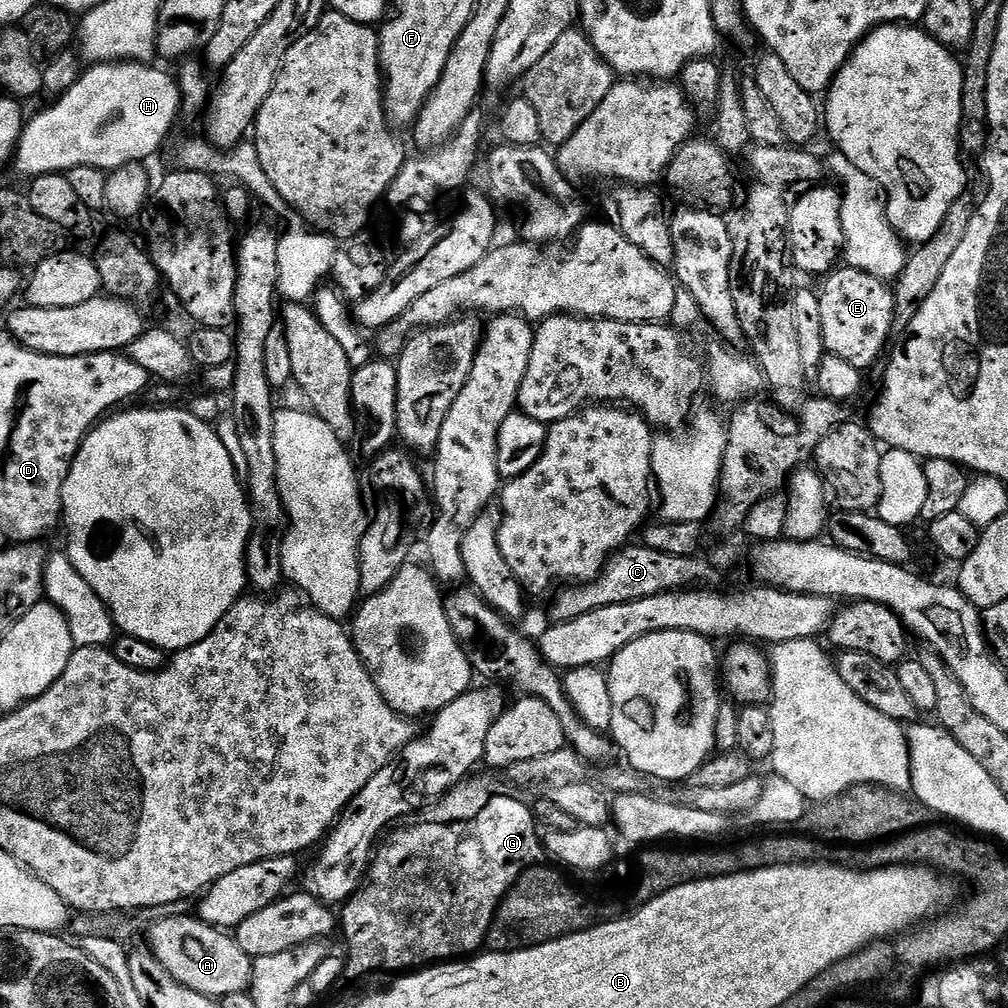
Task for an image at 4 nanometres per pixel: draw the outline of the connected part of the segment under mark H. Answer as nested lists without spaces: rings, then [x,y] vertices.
[[[109,63],[109,64],[93,64],[81,75],[80,81],[74,86],[70,86],[70,90],[66,90],[66,94],[55,102],[49,103],[45,112],[40,112],[36,117],[29,119],[25,123],[23,132],[20,133],[20,140],[16,143],[14,153],[14,165],[27,178],[35,178],[45,176],[51,172],[59,172],[66,174],[71,168],[78,166],[94,166],[95,168],[103,168],[105,170],[122,169],[128,164],[148,162],[148,159],[159,150],[164,144],[164,139],[168,136],[168,131],[176,124],[176,115],[179,117],[182,112],[182,101],[180,98],[180,85],[175,79],[172,80],[164,72],[159,72],[155,66],[149,66],[147,63]]]

